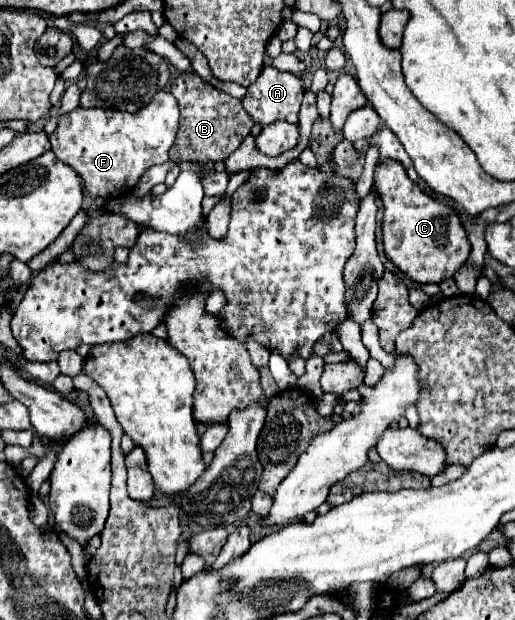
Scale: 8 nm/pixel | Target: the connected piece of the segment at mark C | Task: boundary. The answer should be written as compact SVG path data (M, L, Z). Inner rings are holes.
M380 163L374 175L374 189L384 205L382 241L386 257L416 283L442 283L452 279L470 255L470 241L458 213L424 193L398 163Z

